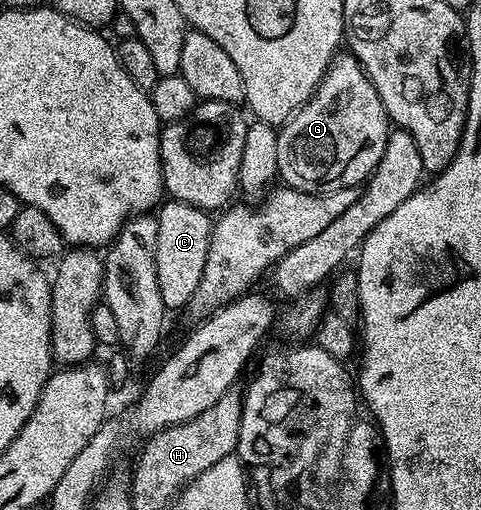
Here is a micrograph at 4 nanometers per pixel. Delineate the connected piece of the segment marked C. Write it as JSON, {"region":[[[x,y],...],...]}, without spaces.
{"region":[[[172,200],[160,207],[156,219],[159,236],[155,240],[155,276],[159,276],[159,292],[163,295],[165,309],[173,312],[192,303],[195,288],[199,288],[203,280],[214,219],[191,204]]]}

